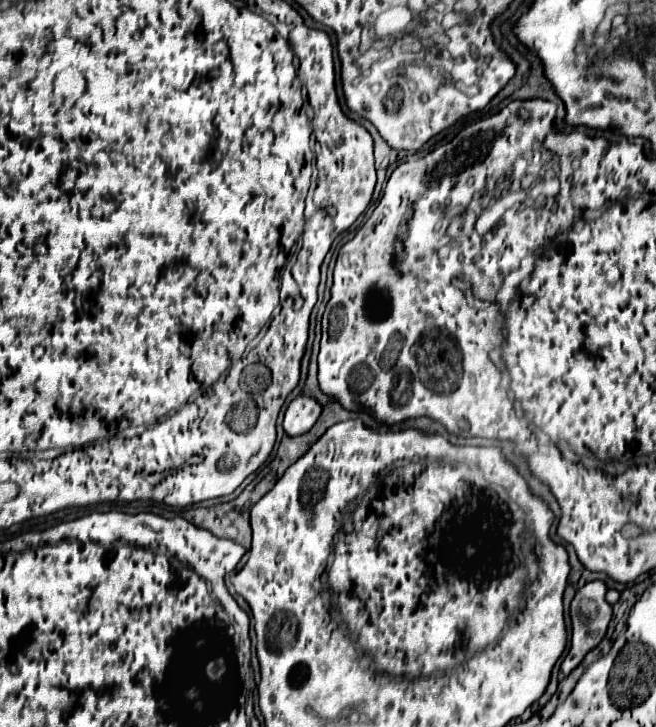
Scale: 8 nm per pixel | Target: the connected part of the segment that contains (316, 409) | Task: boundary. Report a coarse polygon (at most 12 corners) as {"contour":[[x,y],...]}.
{"contour":[[307,395],[295,397],[285,411],[285,433],[307,433],[323,407]]}

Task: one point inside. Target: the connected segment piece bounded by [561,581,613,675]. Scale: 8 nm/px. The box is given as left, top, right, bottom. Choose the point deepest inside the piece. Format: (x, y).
(590, 612)

